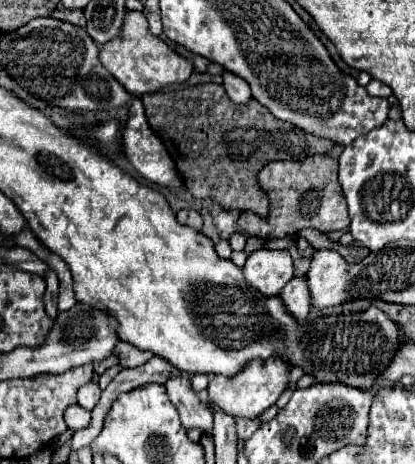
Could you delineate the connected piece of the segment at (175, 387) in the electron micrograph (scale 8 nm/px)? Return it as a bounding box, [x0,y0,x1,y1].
[166,373,212,437]

